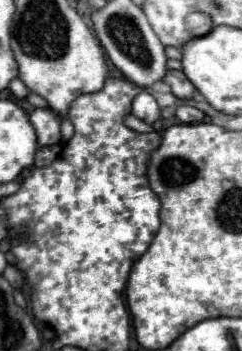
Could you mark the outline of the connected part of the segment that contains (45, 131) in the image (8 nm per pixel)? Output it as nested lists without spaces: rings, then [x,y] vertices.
[[[33,109],[29,113],[29,119],[35,127],[39,145],[57,145],[61,139],[61,123],[63,117],[59,113],[55,113],[53,109]]]

